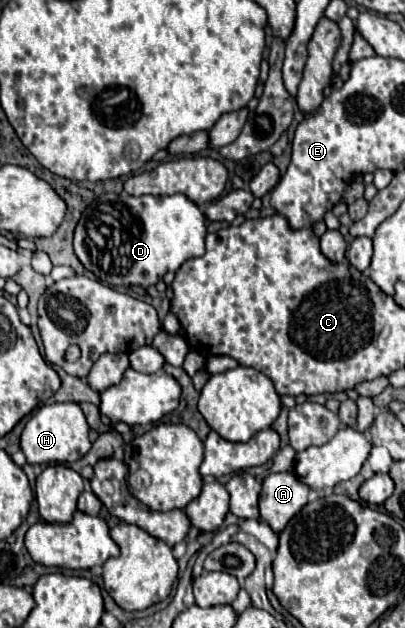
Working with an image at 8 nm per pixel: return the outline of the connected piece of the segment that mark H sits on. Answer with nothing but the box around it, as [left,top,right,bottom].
[21,404,91,464]

